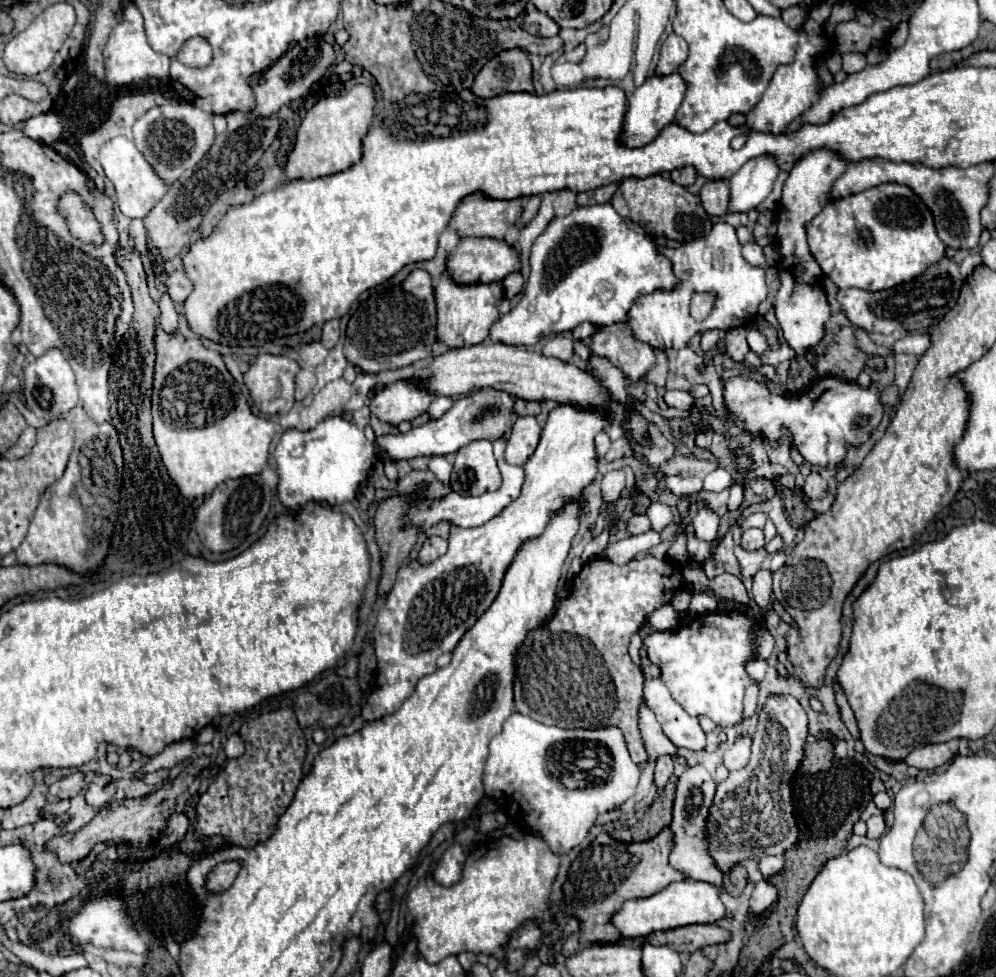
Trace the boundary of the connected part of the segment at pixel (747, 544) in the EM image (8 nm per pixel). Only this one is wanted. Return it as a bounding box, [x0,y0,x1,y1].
[741,528,765,550]

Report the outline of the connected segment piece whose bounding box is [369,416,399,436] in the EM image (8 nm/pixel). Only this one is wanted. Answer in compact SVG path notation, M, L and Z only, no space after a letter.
M371 416L371 428L376 436L381 436L381 434L398 434L399 430L397 426L393 426L393 424L387 424L387 422L381 422L379 418L375 418L375 416Z

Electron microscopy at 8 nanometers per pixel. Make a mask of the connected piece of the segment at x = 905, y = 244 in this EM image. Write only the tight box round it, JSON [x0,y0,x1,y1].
[807,184,947,292]

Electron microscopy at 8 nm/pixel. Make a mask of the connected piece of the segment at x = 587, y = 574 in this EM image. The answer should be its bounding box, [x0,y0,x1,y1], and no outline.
[515,554,675,764]

